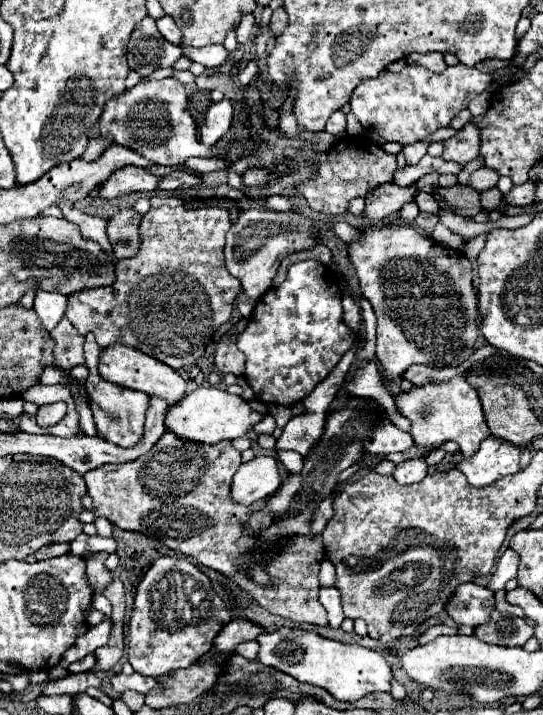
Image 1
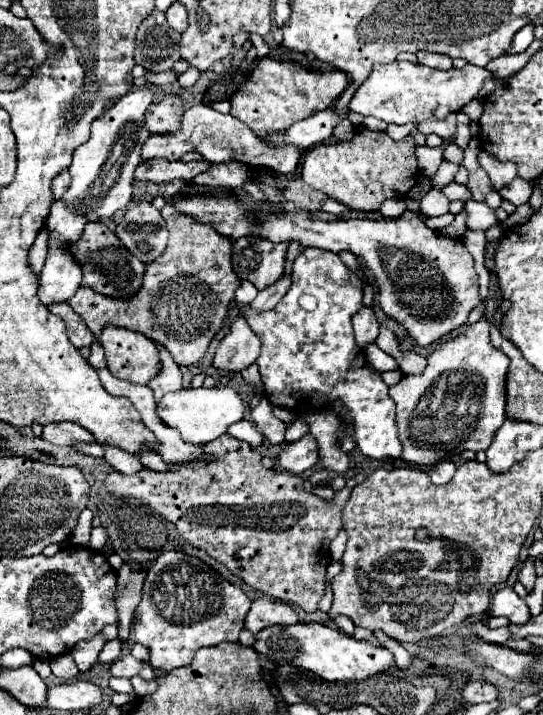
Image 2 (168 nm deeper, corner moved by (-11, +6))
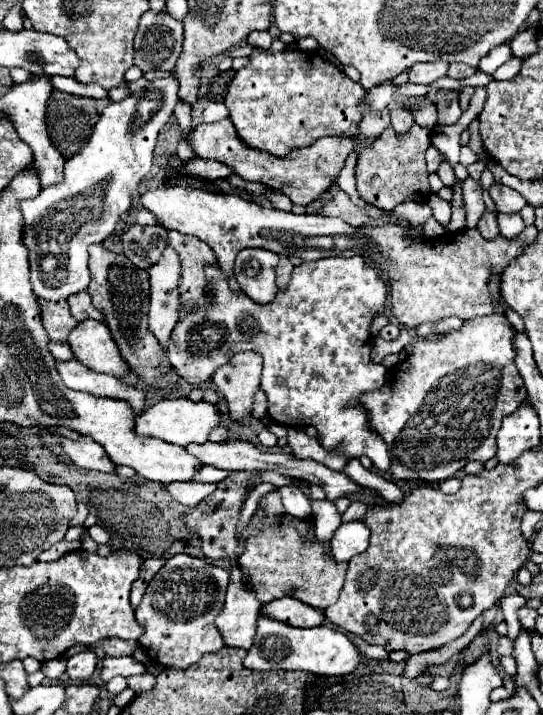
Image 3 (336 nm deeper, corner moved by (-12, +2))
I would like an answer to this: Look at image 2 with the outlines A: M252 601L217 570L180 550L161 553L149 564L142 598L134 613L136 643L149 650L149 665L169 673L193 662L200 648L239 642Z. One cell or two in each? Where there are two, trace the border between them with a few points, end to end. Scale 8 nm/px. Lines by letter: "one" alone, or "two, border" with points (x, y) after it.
A: one

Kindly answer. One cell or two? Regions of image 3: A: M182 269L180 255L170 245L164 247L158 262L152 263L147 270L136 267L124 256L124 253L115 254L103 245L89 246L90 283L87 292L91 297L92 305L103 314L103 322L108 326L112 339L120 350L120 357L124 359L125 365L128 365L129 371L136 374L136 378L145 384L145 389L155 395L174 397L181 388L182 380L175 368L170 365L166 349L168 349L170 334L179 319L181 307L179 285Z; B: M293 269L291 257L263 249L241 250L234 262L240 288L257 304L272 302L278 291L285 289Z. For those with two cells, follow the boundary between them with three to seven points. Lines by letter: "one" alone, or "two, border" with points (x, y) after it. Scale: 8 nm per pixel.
A: two, border (147, 270), (148, 328), (165, 350)
B: two, border (279, 255), (274, 269), (275, 283), (279, 289)

